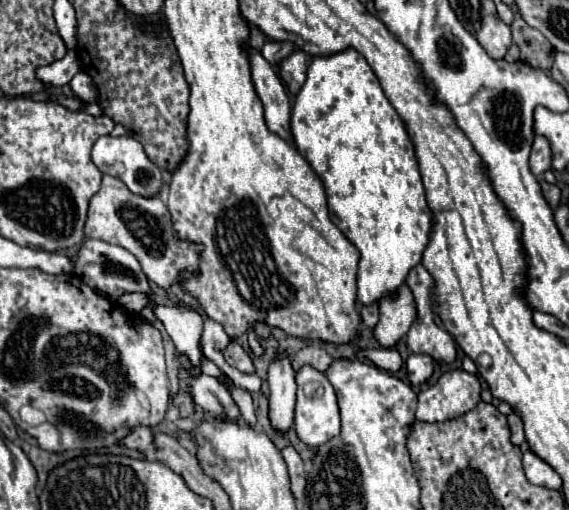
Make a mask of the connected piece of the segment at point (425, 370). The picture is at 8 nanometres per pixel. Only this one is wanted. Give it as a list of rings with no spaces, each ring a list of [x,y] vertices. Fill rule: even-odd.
[[[421,353],[421,355],[409,355],[407,359],[407,375],[409,375],[409,381],[413,385],[421,385],[425,383],[431,373],[433,373],[433,367],[435,367],[435,359]]]

